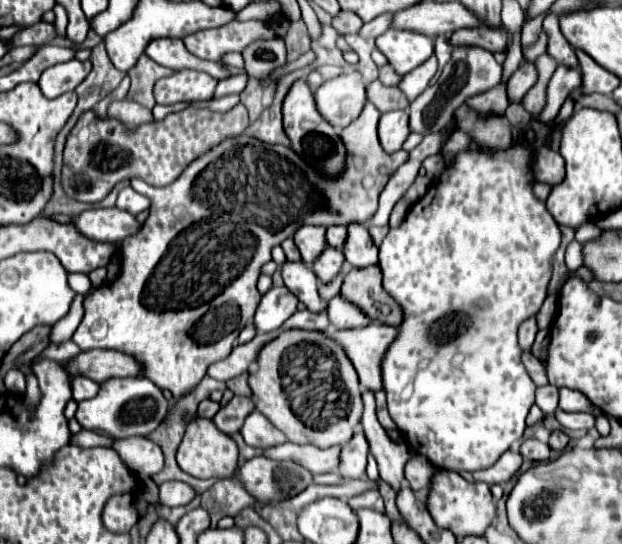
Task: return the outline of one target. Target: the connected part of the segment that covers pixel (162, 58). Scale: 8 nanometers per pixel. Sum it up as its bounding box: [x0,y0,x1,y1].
[146,38,229,80]

